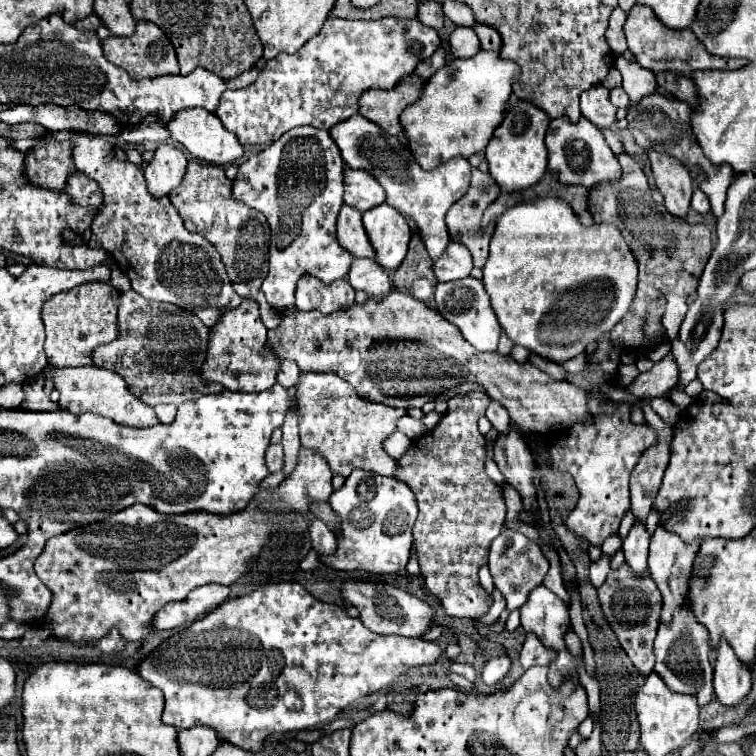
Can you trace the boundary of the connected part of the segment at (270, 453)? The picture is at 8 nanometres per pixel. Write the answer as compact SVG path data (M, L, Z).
M270 444L270 448L266 450L266 466L268 472L280 472L284 464L284 454L282 454L282 446L280 444Z

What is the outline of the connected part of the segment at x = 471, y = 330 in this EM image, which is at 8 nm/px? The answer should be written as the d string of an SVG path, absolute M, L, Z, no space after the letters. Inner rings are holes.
M472 276L464 278L464 280L454 280L454 282L440 282L436 284L436 292L434 292L434 300L436 300L436 310L454 326L460 328L462 336L476 348L482 352L494 352L498 346L498 338L500 338L500 324L498 318L494 316L494 310L490 308L490 298L486 296L484 284L482 280L476 280Z

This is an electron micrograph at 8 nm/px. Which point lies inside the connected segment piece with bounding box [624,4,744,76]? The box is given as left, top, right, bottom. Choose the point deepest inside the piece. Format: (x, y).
(654, 46)

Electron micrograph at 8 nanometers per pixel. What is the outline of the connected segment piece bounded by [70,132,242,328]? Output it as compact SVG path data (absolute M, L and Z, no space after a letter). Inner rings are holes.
M76 132L70 138L70 144L72 144L72 160L74 160L76 170L96 180L100 188L104 190L104 198L106 198L100 214L94 218L90 226L92 236L88 240L88 246L108 250L108 254L114 258L120 270L130 278L132 288L136 292L140 292L144 298L150 298L150 300L172 302L180 308L186 308L194 312L210 328L218 322L218 316L222 316L222 312L242 304L242 298L232 288L232 282L224 270L218 250L214 250L212 244L200 234L192 234L184 228L182 218L178 210L172 206L172 202L168 200L168 196L154 198L148 192L146 182L144 182L144 172L136 164L132 164L120 148L116 148L110 142L104 142L98 136L92 138L88 136L88 132Z

